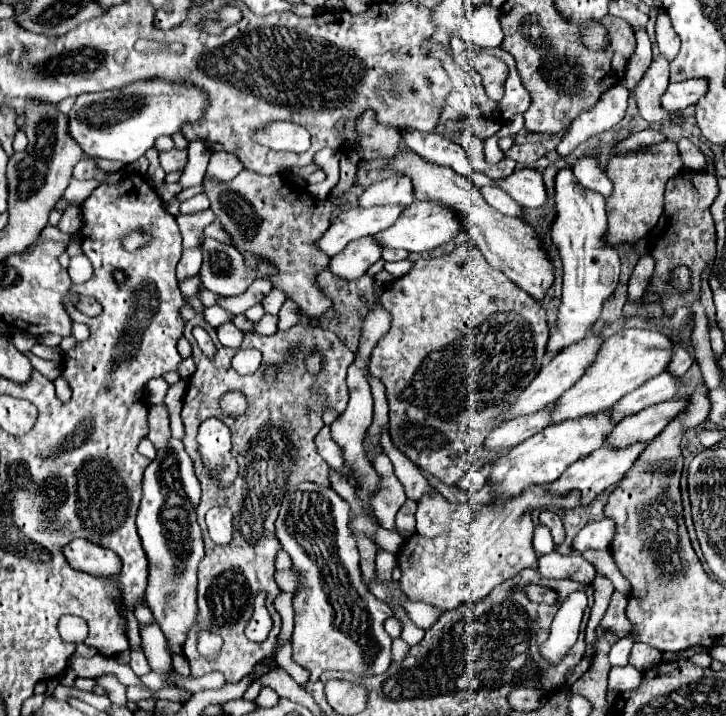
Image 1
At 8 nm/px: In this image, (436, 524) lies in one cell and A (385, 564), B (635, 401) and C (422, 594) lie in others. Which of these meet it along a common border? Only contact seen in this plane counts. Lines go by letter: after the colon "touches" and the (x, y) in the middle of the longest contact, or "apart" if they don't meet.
A: apart
B: apart
C: touches (441, 532)

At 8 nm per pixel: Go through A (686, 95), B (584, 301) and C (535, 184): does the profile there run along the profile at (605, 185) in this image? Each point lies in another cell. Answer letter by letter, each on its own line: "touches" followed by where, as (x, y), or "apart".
A: apart
B: touches (585, 186)
C: apart

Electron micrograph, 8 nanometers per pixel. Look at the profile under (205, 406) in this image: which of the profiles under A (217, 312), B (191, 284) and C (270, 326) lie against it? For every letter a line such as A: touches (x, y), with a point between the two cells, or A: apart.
A: touches (207, 321)
B: touches (192, 294)
C: touches (263, 335)

